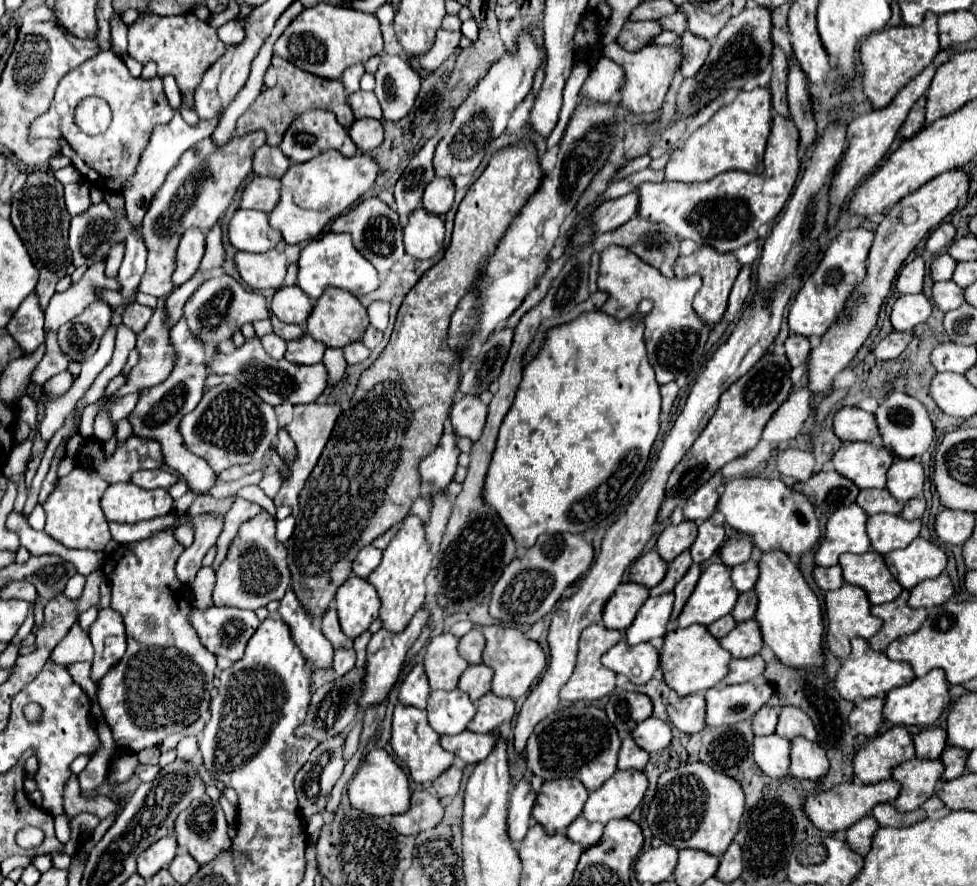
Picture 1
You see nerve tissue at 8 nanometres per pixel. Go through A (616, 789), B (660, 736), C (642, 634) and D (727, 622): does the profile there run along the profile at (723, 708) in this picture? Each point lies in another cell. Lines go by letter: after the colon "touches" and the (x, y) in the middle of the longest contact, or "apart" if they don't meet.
A: apart
B: apart
C: apart
D: apart

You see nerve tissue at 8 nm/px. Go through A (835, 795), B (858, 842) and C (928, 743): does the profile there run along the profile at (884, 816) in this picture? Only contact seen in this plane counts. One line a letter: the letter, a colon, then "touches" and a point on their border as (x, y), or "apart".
A: touches (880, 803)
B: touches (876, 820)
C: apart

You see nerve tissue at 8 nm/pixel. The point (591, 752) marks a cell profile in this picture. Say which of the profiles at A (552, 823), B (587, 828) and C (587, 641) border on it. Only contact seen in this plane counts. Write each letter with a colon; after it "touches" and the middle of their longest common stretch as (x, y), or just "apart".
A: touches (570, 777)
B: apart
C: touches (579, 702)

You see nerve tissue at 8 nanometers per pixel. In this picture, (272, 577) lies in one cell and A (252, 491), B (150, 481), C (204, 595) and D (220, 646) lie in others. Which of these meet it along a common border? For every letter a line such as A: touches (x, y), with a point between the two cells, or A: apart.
A: touches (270, 514)
B: apart
C: touches (213, 588)
D: touches (234, 607)

